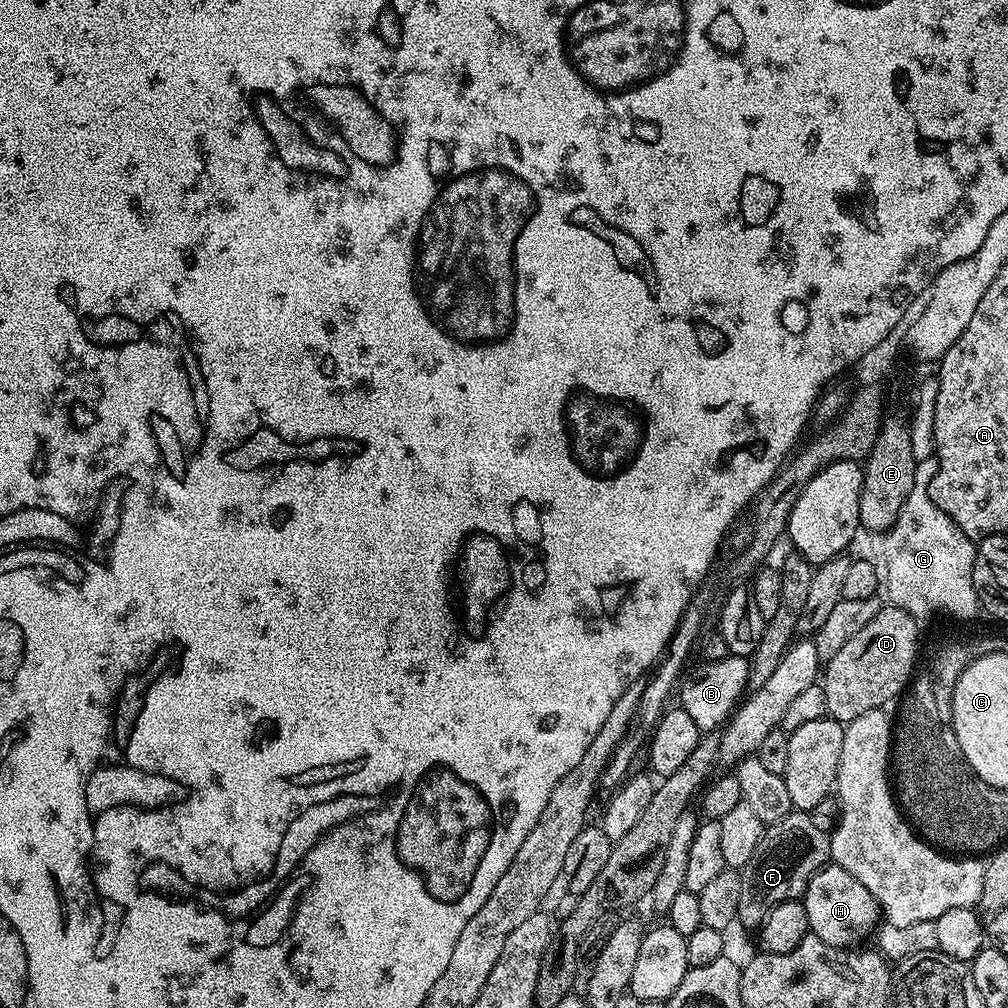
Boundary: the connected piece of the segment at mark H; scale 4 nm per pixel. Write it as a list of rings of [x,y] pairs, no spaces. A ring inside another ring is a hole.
[[[835,862],[825,864],[812,875],[802,899],[809,933],[826,942],[826,946],[846,948],[855,945],[855,940],[864,940],[867,936],[869,939],[882,920],[880,906],[870,890]]]

